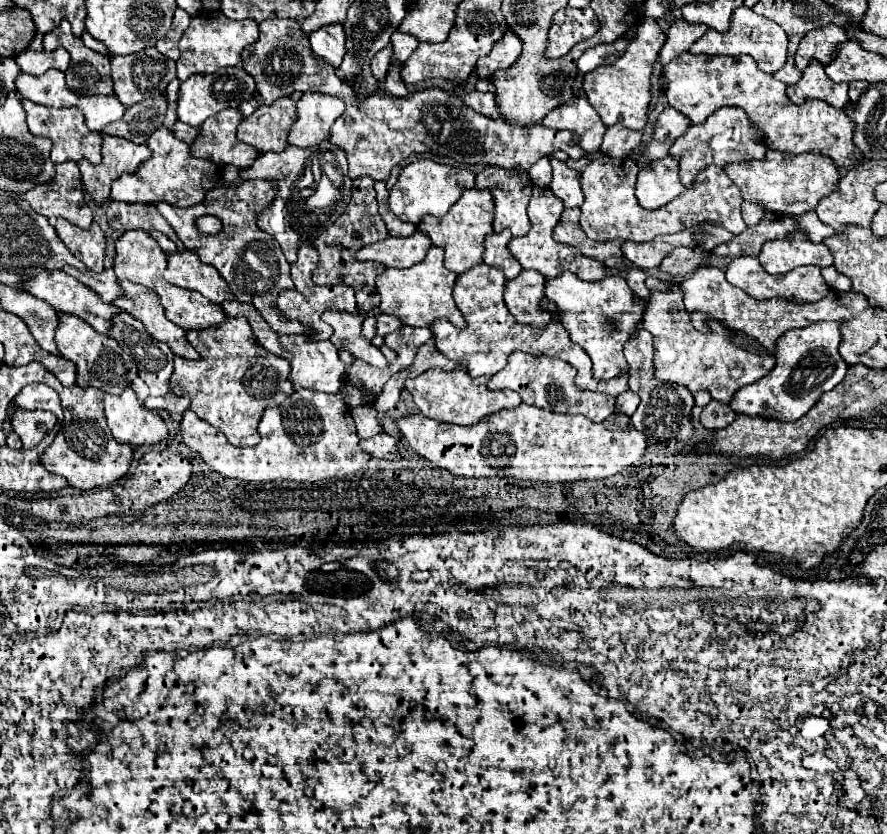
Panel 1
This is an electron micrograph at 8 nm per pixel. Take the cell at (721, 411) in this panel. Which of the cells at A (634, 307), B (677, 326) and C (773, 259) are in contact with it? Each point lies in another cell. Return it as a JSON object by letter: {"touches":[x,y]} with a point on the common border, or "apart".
{"A":"apart","B":{"touches":[721,401]},"C":"apart"}

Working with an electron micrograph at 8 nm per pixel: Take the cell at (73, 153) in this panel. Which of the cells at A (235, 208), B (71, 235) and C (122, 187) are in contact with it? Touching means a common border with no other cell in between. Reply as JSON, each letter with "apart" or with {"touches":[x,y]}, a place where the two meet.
{"A":"apart","B":"apart","C":"apart"}

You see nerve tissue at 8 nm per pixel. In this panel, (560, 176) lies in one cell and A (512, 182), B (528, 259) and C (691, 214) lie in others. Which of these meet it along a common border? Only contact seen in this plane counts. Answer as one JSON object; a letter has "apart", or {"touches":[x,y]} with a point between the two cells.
{"A":"apart","B":{"touches":[557,196]},"C":{"touches":[581,189]}}

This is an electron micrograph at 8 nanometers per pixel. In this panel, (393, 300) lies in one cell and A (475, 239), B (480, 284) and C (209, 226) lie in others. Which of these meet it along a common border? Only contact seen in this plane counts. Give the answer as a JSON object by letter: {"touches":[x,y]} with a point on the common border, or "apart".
{"A":{"touches":[443,259]},"B":{"touches":[458,308]},"C":"apart"}

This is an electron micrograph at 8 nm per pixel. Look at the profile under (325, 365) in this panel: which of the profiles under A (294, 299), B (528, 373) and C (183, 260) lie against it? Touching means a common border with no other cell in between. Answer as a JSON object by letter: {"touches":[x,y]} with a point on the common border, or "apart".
{"A":{"touches":[314,341]},"B":"apart","C":{"touches":[226,300]}}

